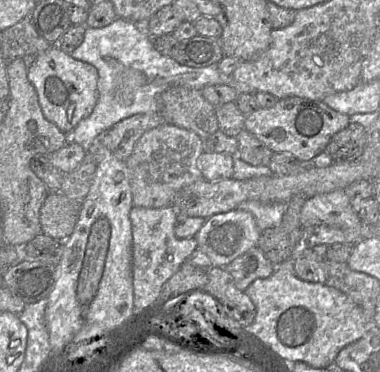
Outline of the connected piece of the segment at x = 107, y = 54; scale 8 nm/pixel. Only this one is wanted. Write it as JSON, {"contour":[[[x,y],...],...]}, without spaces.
{"contour":[[[116,17],[103,28],[86,27],[84,40],[71,54],[73,58],[92,64],[98,70],[99,98],[92,113],[82,119],[68,134],[68,142],[80,144],[86,152],[94,139],[116,123],[133,115],[158,112],[158,96],[170,86],[182,85],[196,90],[205,86],[230,83],[230,76],[218,70],[218,64],[207,67],[180,65],[159,53],[143,24]]]}

